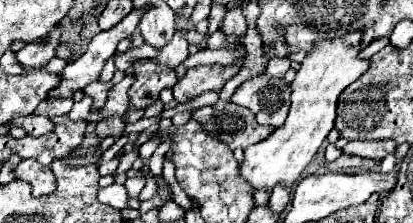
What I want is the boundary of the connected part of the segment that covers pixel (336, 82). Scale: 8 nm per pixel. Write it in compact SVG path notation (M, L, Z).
M353 32L341 38L321 40L317 42L317 46L313 46L313 50L307 52L291 84L293 102L291 102L291 110L289 110L285 124L273 130L273 134L267 140L253 144L245 150L245 160L241 164L241 176L255 190L261 190L261 188L271 190L275 184L293 186L297 182L301 172L307 168L311 158L321 148L327 134L333 130L339 94L351 82L355 82L361 74L365 74L365 70L369 70L371 66L369 58L367 60L357 58L361 50L363 50L361 32Z

